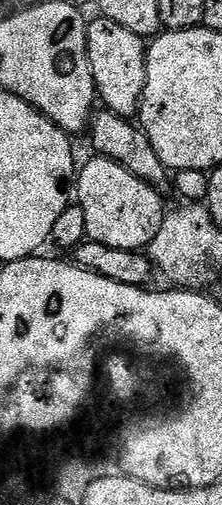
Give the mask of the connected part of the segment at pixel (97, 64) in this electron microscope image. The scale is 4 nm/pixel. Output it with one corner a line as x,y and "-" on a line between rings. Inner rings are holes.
93,19
88,26
88,57
99,103
107,111
119,116
135,117
139,113
140,100
144,97
146,86
148,50
145,37
126,30
126,26
118,26
118,22

